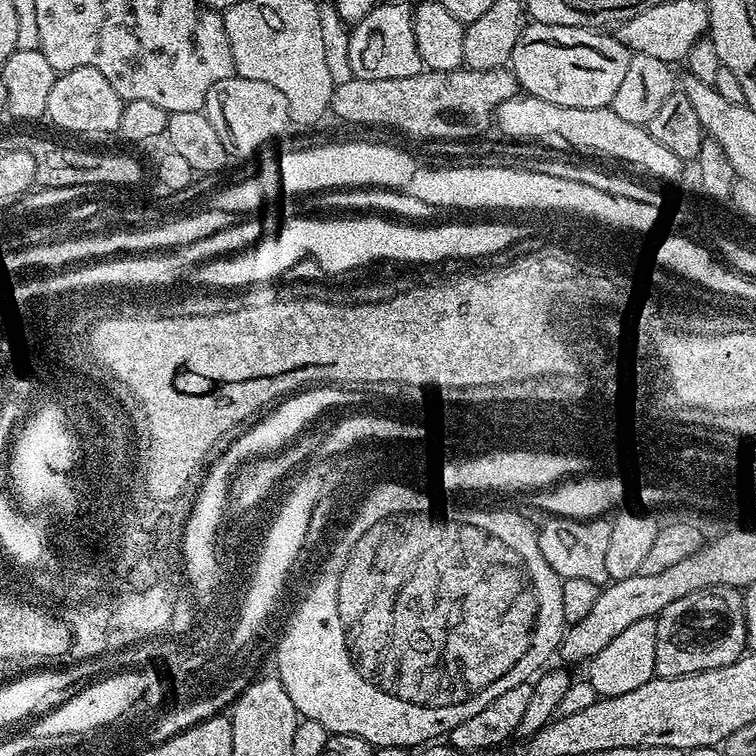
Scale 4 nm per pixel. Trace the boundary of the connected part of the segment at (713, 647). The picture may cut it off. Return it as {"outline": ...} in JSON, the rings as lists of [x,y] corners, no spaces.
{"outline":[[[725,584],[709,586],[694,594],[686,594],[686,598],[678,598],[678,602],[670,602],[670,606],[666,606],[666,610],[662,610],[660,615],[655,617],[655,622],[658,630],[657,677],[678,678],[692,676],[696,672],[724,668],[745,655],[748,648],[744,592],[739,588],[728,588]]]}

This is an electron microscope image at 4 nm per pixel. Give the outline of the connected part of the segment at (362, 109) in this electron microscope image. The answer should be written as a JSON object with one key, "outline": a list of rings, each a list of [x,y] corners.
{"outline":[[[463,67],[463,68],[455,68],[453,72],[430,72],[430,71],[423,71],[418,73],[414,78],[382,78],[381,80],[358,80],[358,79],[352,79],[350,82],[342,82],[341,84],[335,85],[332,89],[332,102],[330,105],[330,112],[331,115],[336,115],[333,116],[337,121],[343,122],[345,124],[374,124],[379,126],[381,129],[384,130],[389,130],[388,128],[397,128],[398,131],[400,132],[405,132],[406,135],[408,136],[421,136],[422,139],[424,140],[468,140],[471,138],[471,136],[476,136],[479,137],[481,134],[479,132],[484,132],[490,125],[493,123],[495,114],[496,114],[496,107],[503,103],[504,100],[510,100],[512,99],[513,96],[517,95],[518,92],[518,85],[516,83],[516,78],[515,76],[512,75],[511,71],[505,70],[504,68],[495,68],[494,70],[482,70],[479,72],[478,70],[470,70],[469,68]]]}

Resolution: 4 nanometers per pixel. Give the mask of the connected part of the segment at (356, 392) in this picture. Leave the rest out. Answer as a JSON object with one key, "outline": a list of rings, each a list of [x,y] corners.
{"outline":[[[309,387],[293,393],[286,400],[281,399],[262,420],[257,419],[246,432],[241,431],[234,439],[223,456],[221,461],[226,465],[237,467],[243,460],[253,460],[263,456],[272,455],[284,449],[288,444],[293,443],[300,435],[303,435],[310,424],[314,423],[324,412],[344,406],[356,404],[363,400],[365,393],[361,389],[346,389],[336,387]]]}

